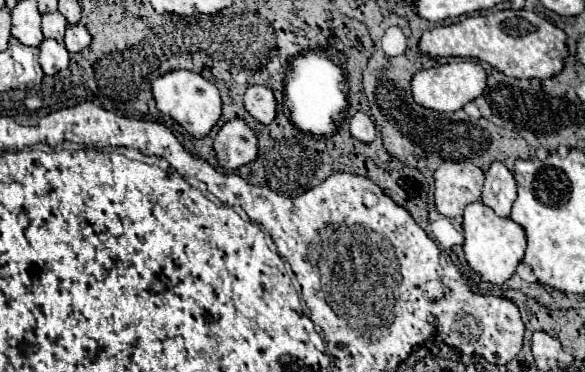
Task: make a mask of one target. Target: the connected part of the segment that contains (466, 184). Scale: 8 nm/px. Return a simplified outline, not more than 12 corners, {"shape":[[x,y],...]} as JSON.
{"shape":[[470,162],[434,172],[434,206],[460,218],[480,200],[484,172]]}

